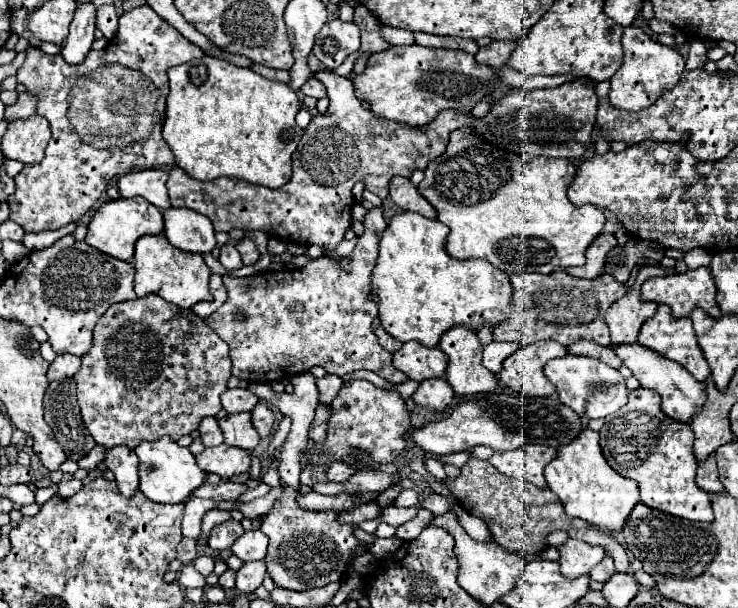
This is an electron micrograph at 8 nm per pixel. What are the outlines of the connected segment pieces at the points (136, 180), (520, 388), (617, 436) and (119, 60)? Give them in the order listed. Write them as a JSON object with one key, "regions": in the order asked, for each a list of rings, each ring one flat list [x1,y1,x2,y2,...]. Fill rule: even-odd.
{"regions":[[[136,170,120,176,116,186,122,198,142,196,150,204,158,206,160,210,166,210,170,208,168,190,164,186,166,180,168,180,168,174,164,170]],[[552,340,526,344,504,360,498,376,514,392,524,392,528,396,550,396,554,386,548,378,544,378,542,368,548,360,564,354,568,354,568,350]],[[638,388,630,392,630,402,624,412,640,410,650,418,658,418,660,422,616,422,616,414,604,418,604,426,600,430,600,446,606,462,624,478,632,478,640,486,642,502,654,510,664,514,672,514,676,518,696,520,696,522,712,522,712,502,710,496,704,494,694,482,696,478,696,460,692,458,692,430,688,424,674,422,660,410,660,394,648,388]],[[140,6,120,16,118,32,108,44,108,60,110,64,96,68,90,76,80,76,84,82,100,82,100,78,108,78,108,70,132,70,132,74,140,74,140,82,148,86,148,90,156,90,156,94,168,94,168,68,186,64,188,60,202,58,204,52,198,46,192,46,176,28,168,26,150,6]]]}

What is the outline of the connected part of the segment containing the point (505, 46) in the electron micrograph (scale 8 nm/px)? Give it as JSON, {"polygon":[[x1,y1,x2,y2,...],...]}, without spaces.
{"polygon":[[494,40,492,44,488,46,482,46,478,52,476,52,476,62,480,64,486,64,490,68,500,68,506,64,506,60,510,58,512,50,516,48,516,42,502,42,502,40]]}

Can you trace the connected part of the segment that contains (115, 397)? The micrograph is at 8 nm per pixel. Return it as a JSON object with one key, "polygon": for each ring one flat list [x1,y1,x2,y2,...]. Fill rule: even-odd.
{"polygon":[[146,296,146,298,136,298,136,300,128,300,128,302,120,302,120,304,112,304,108,308,108,312,98,320,96,328,94,328,94,344,90,348,88,354,82,356,82,368,76,372,74,382,76,382,76,398,78,398,78,406,80,406,80,414,82,414,82,422,88,428,90,436,96,440,96,444,104,446,104,448,114,448,114,446,128,446,128,448,136,448,142,440,148,442,156,442,164,436,178,440,184,434,190,434,192,430,198,428,200,420,206,416,216,416,222,410,220,404,220,394,226,390,226,382,230,378,230,358,228,358,228,344,220,342,220,338,216,338,216,332,202,320,198,318,192,310,180,310,176,304,166,302,160,296]]}

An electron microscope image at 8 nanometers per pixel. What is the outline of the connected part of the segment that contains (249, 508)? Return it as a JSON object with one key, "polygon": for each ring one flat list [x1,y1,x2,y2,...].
{"polygon":[[280,486,273,488,266,496,257,498,249,503,234,501,234,504,244,517,254,519,264,516,278,498,280,498]]}

